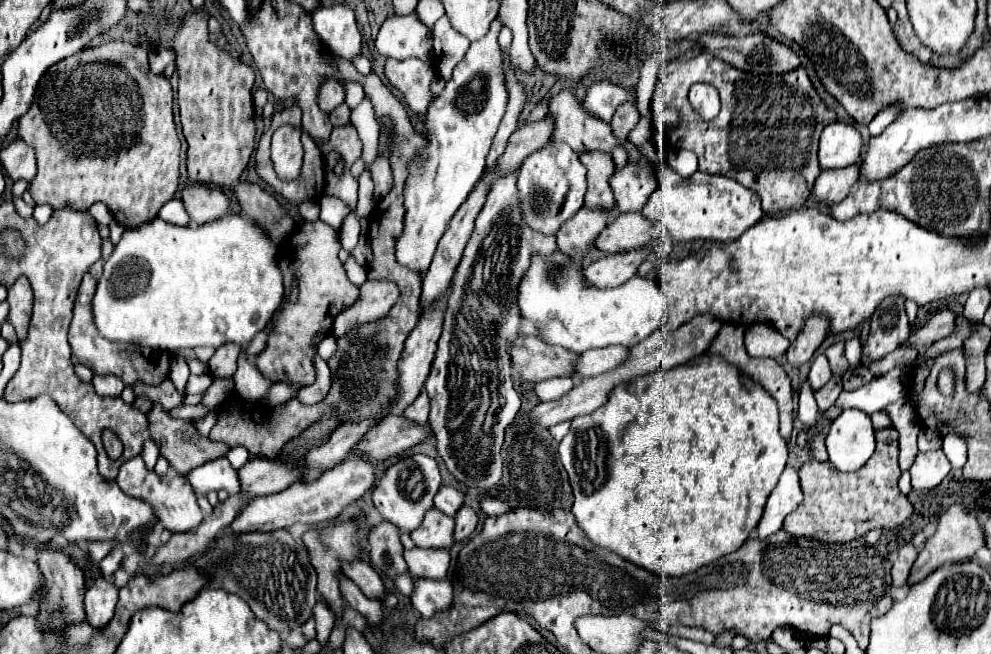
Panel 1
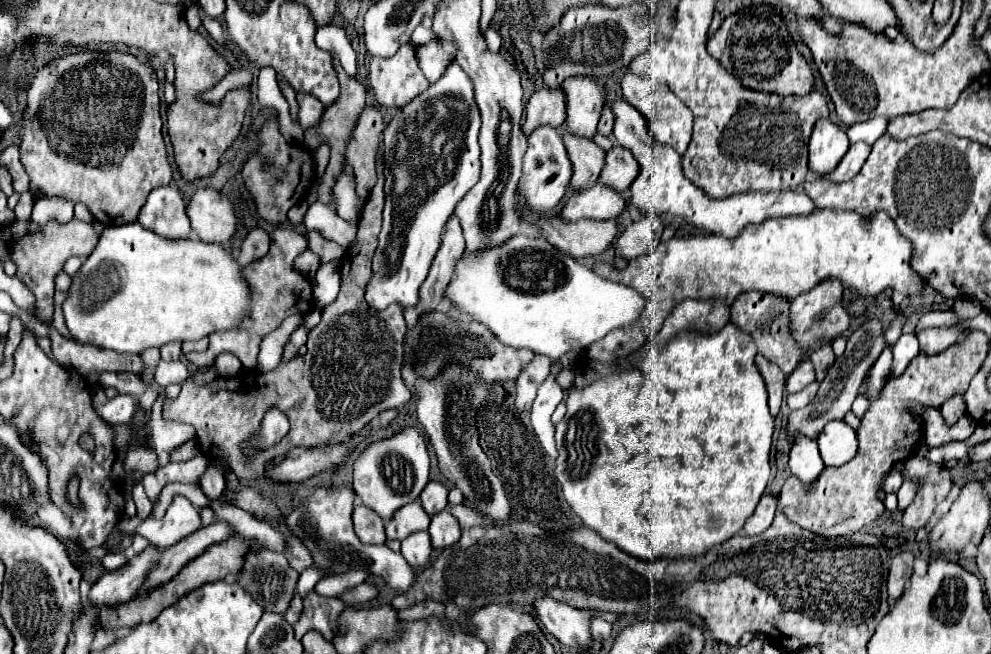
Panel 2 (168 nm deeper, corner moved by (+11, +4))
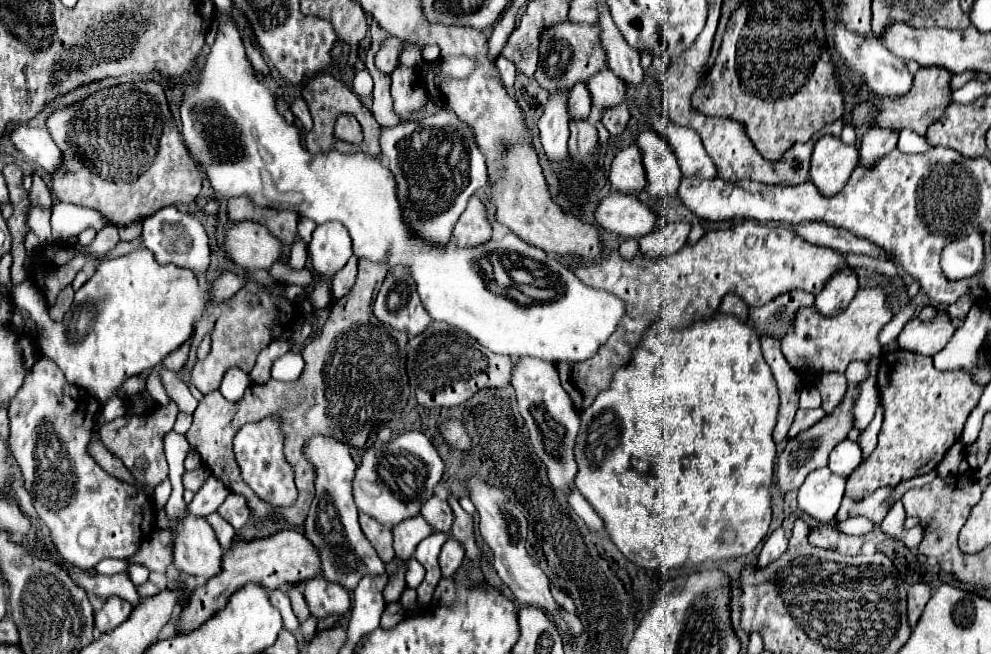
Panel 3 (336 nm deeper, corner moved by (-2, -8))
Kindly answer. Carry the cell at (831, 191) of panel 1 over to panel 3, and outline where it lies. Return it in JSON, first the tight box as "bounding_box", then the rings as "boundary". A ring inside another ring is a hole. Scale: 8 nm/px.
{"bounding_box":[860,127,898,165],"boundary":[[[870,127],[860,139],[860,159],[864,165],[874,165],[878,157],[896,149],[898,131],[884,127]]]}

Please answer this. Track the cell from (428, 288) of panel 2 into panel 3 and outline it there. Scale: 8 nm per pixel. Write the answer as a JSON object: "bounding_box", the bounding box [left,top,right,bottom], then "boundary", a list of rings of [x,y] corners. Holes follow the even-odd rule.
{"bounding_box":[454,195,492,247],"boundary":[[[472,195],[468,199],[464,213],[454,225],[454,239],[458,241],[458,245],[470,247],[484,243],[490,237],[492,237],[492,223],[488,219],[486,205],[476,195]]]}

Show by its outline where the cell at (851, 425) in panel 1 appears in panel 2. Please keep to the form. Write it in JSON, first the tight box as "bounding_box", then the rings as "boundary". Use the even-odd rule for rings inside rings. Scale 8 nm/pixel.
{"bounding_box":[819,421,857,467],"boundary":[[[829,421],[819,433],[819,451],[825,465],[841,467],[857,453],[857,435],[845,421]]]}

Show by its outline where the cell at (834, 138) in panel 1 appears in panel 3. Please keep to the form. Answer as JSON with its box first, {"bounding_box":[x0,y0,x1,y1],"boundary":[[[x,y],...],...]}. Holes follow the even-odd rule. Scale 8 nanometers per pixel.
{"bounding_box":[810,135,858,197],"boundary":[[[824,135],[816,141],[814,151],[812,151],[810,179],[824,197],[830,197],[834,193],[838,193],[842,189],[842,185],[846,185],[850,173],[854,171],[854,163],[858,163],[858,149],[854,145],[846,145],[838,137],[832,137],[832,135]]]}

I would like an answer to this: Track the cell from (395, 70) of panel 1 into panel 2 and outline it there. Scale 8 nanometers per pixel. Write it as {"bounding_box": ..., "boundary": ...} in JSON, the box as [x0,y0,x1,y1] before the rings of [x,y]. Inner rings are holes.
{"bounding_box":[369,45,429,107],"boundary":[[[403,45],[393,57],[371,57],[369,81],[375,99],[385,107],[405,107],[411,99],[429,87],[417,65],[415,49]]]}

